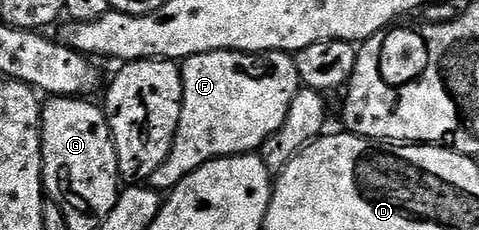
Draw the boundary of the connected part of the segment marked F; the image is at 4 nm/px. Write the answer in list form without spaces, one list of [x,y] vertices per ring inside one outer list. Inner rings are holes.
[[[233,49],[199,53],[193,57],[184,58],[180,65],[180,74],[182,75],[182,115],[178,123],[178,131],[174,135],[172,146],[162,163],[162,167],[158,167],[158,171],[154,171],[154,175],[150,175],[147,180],[147,184],[157,191],[176,189],[178,183],[182,183],[182,179],[186,179],[186,175],[198,171],[198,167],[216,161],[219,157],[237,157],[243,153],[256,153],[259,151],[266,143],[266,139],[270,139],[270,135],[274,135],[274,131],[278,131],[278,127],[282,127],[282,123],[286,123],[286,111],[290,111],[290,103],[294,103],[294,95],[298,95],[298,91],[302,87],[298,67],[296,66],[296,58],[290,53],[239,53]]]

